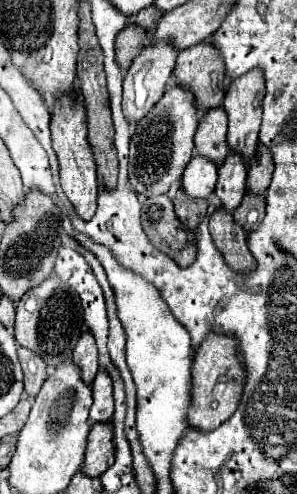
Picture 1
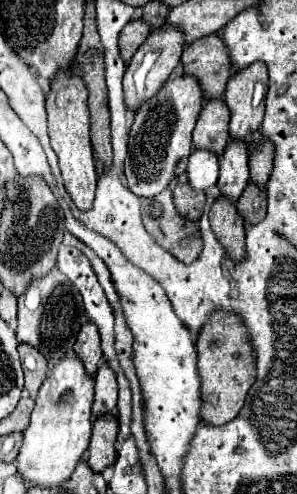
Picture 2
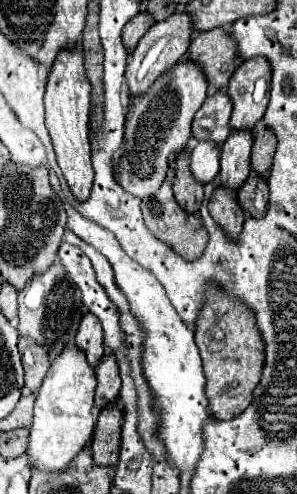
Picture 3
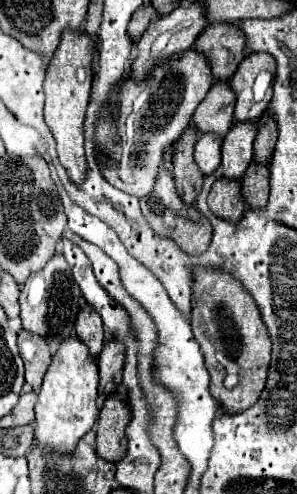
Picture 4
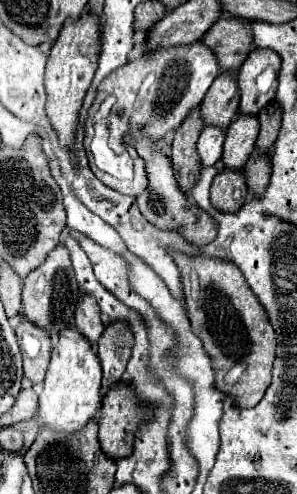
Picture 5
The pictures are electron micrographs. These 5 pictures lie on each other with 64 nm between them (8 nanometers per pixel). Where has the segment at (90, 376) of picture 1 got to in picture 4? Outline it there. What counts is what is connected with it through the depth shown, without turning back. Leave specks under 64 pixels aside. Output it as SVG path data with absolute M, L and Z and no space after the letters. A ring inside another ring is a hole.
M86 306L78 318L76 318L76 334L80 342L84 342L90 350L90 354L96 358L100 354L100 348L104 348L104 326L100 320L100 314Z

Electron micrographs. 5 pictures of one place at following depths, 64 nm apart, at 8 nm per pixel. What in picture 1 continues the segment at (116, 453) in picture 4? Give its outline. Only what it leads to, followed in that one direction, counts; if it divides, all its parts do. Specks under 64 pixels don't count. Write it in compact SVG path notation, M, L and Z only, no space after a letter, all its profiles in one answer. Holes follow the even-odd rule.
M94 424L88 434L86 456L82 462L82 472L90 478L102 476L104 470L110 468L110 460L114 460L114 446L112 446L112 424Z

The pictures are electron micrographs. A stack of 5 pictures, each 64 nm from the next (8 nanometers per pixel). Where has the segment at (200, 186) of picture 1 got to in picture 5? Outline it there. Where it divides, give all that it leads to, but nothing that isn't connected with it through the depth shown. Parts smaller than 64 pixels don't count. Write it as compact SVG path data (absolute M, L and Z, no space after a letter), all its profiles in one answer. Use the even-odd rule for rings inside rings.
M206 126L198 138L196 150L200 156L202 166L214 166L220 156L222 156L222 142L224 142L224 132L216 126Z

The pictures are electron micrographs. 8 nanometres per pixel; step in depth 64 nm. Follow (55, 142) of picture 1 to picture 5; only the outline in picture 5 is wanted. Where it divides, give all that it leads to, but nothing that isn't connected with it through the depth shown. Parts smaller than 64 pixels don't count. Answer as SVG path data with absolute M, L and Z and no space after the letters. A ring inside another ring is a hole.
M90 14L78 18L78 20L66 20L62 26L62 32L58 40L52 46L48 64L46 64L46 114L50 118L52 128L58 134L60 148L74 152L74 140L76 140L76 126L78 126L78 116L80 108L86 96L86 90L94 78L96 66L98 66L98 56L100 56L100 28L98 20L92 18Z

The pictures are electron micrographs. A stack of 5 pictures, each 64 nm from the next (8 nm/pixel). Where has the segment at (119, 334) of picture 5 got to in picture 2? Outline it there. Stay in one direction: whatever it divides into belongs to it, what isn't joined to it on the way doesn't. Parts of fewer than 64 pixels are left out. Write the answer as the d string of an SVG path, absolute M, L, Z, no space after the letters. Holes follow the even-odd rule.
M102 364L94 376L94 406L92 406L92 414L94 416L104 416L116 410L116 398L118 398L118 384L116 384L116 376L110 370L108 364Z

